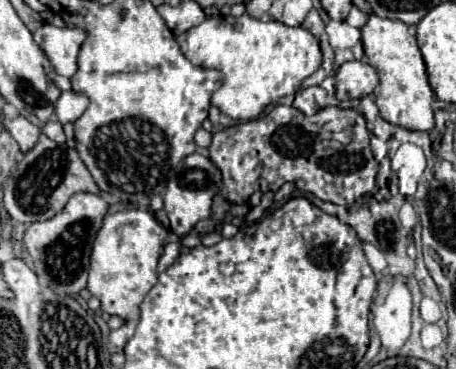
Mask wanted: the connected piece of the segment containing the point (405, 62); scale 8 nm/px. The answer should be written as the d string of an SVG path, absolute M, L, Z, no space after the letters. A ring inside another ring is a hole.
M369 16L367 24L361 28L361 42L365 48L367 62L379 72L377 108L383 120L407 130L433 130L435 116L431 104L435 102L435 92L427 78L425 60L417 46L415 36L409 26L399 20L385 20L379 16Z

